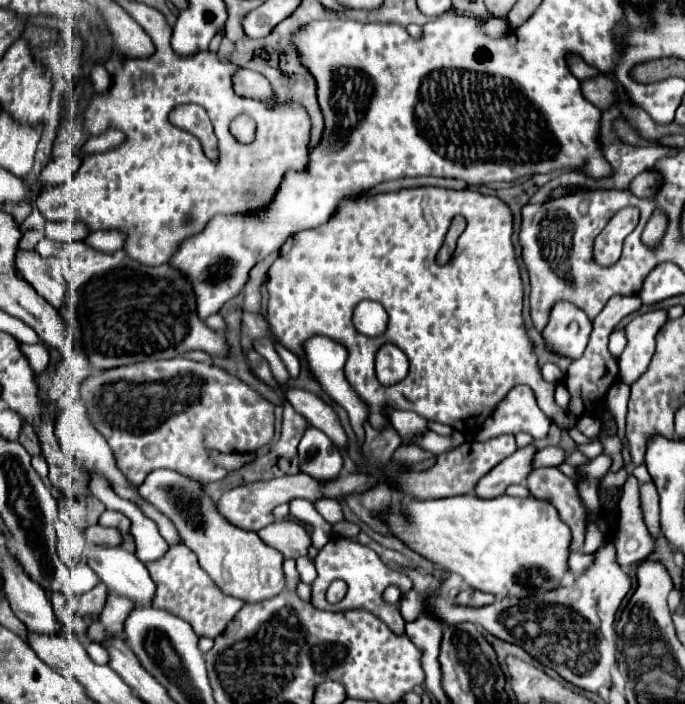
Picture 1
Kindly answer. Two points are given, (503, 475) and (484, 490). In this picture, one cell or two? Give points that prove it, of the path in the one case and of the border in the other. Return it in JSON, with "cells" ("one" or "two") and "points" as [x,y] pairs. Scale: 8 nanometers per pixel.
{"cells":"one","points":[[484,486]]}

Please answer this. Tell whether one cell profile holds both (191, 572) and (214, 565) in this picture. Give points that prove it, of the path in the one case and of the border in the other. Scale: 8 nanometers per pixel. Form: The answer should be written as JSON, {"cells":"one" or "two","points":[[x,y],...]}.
{"cells":"two","points":[[182,544],[185,544],[191,551],[197,554],[199,565],[209,574],[215,585],[225,595],[237,597],[237,599],[242,599],[246,602]]}

